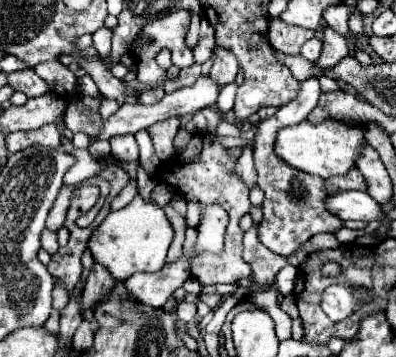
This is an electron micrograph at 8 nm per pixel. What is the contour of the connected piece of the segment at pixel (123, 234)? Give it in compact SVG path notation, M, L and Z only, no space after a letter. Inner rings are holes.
M140 193L120 211L112 211L104 223L92 233L88 249L92 257L106 265L116 281L124 281L136 271L158 271L166 263L168 247L174 239L174 229L164 213L164 209L154 201L146 201Z

